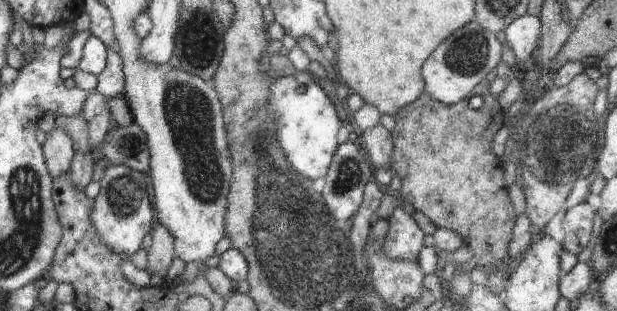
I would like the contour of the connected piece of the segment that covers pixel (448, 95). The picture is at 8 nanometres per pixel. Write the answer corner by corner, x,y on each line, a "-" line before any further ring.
475,20
470,21
448,36
422,65
425,92
448,106
464,100
500,64
502,48
502,43
492,31
480,26

